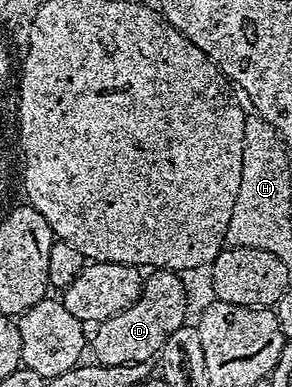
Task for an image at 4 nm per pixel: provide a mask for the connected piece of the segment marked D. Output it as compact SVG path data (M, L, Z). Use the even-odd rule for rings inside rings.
M179 282L153 284L150 288L148 285L147 296L138 298L131 307L126 308L119 315L94 327L89 338L90 353L95 353L94 361L101 366L132 366L138 362L150 363L158 355L165 340L169 340L174 330L184 326L188 318L186 292Z

